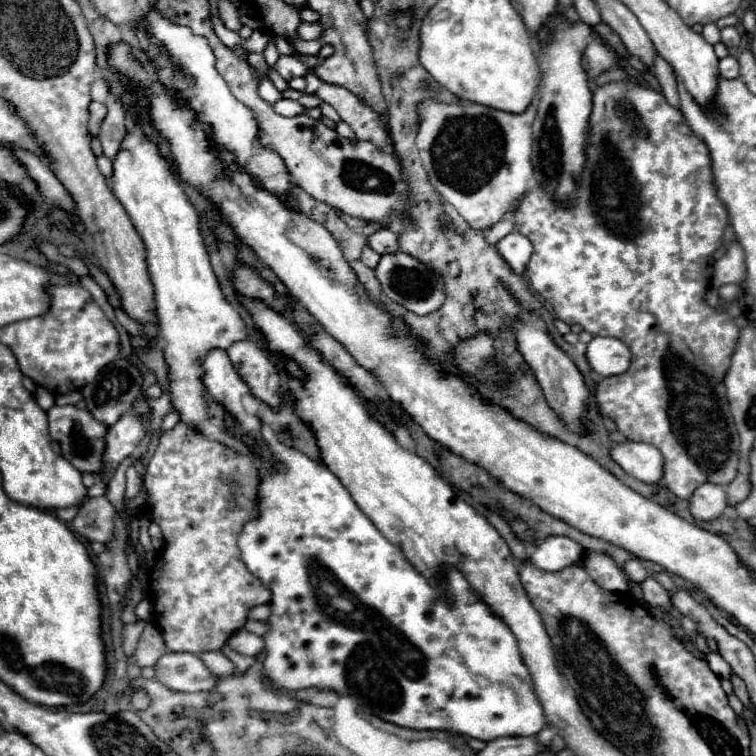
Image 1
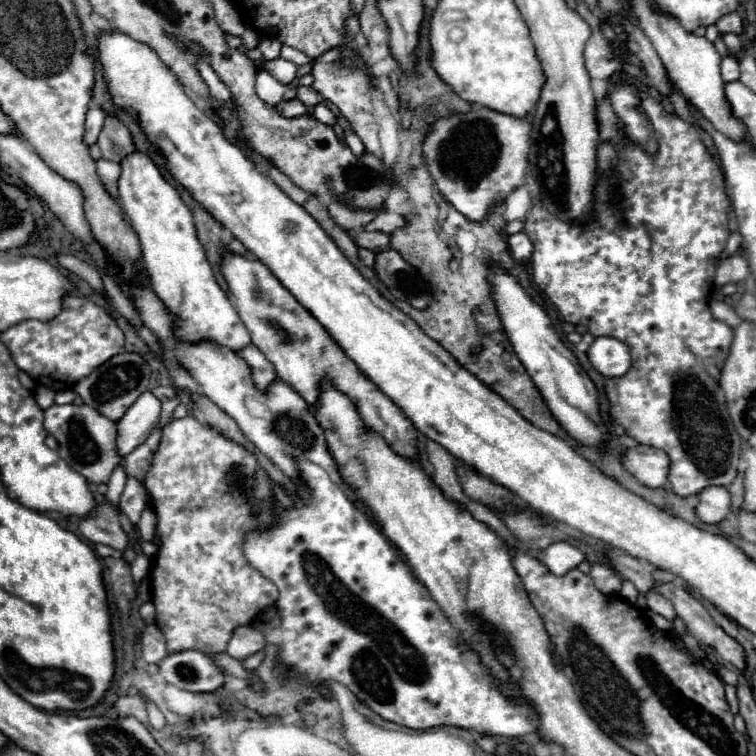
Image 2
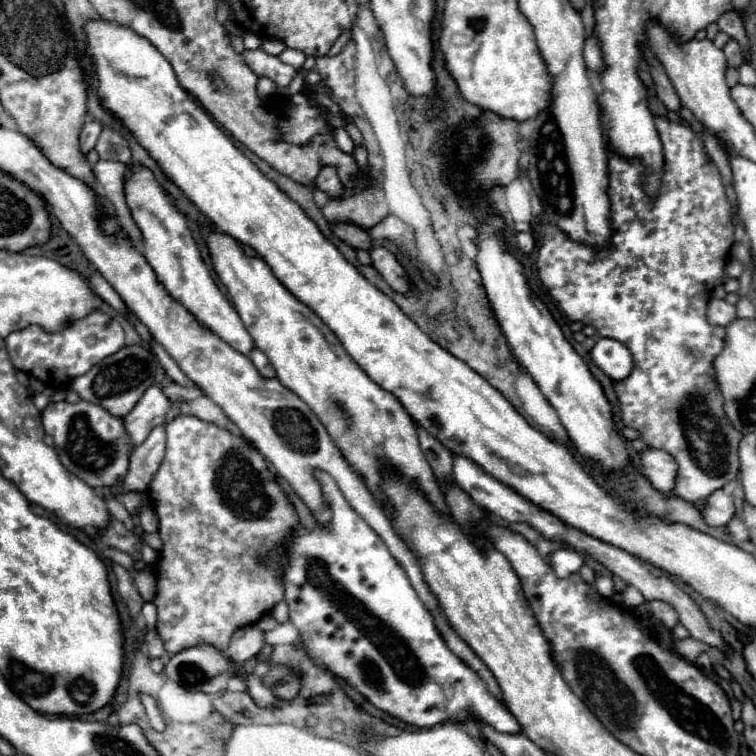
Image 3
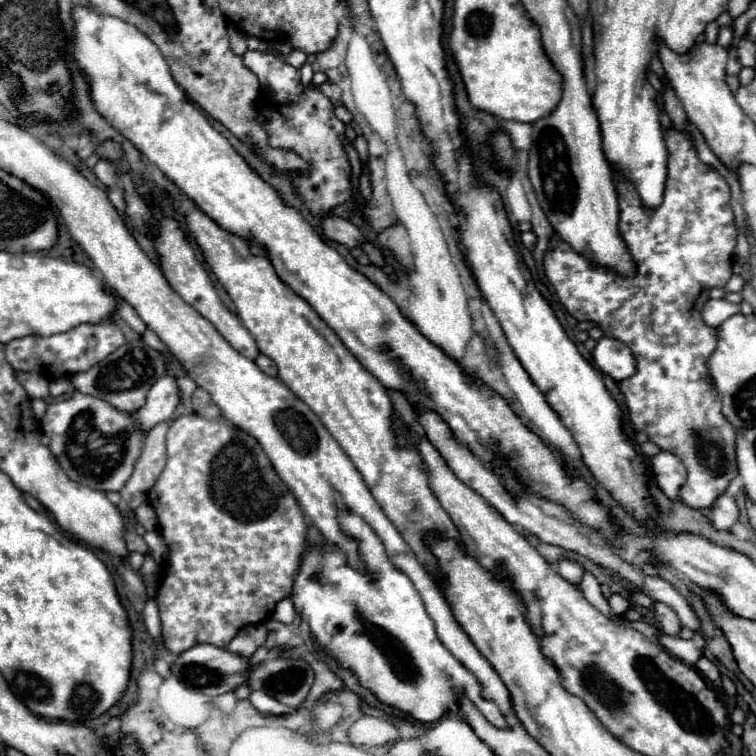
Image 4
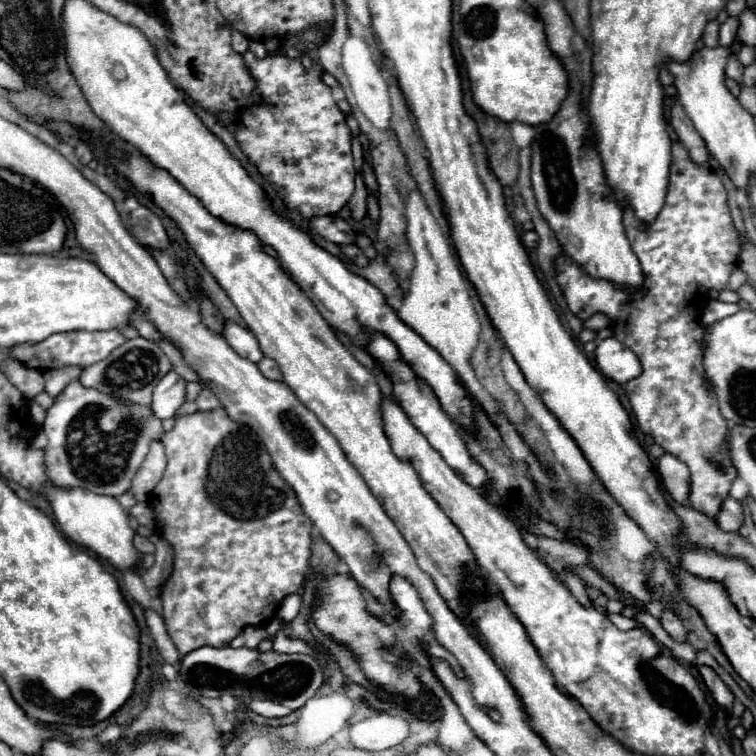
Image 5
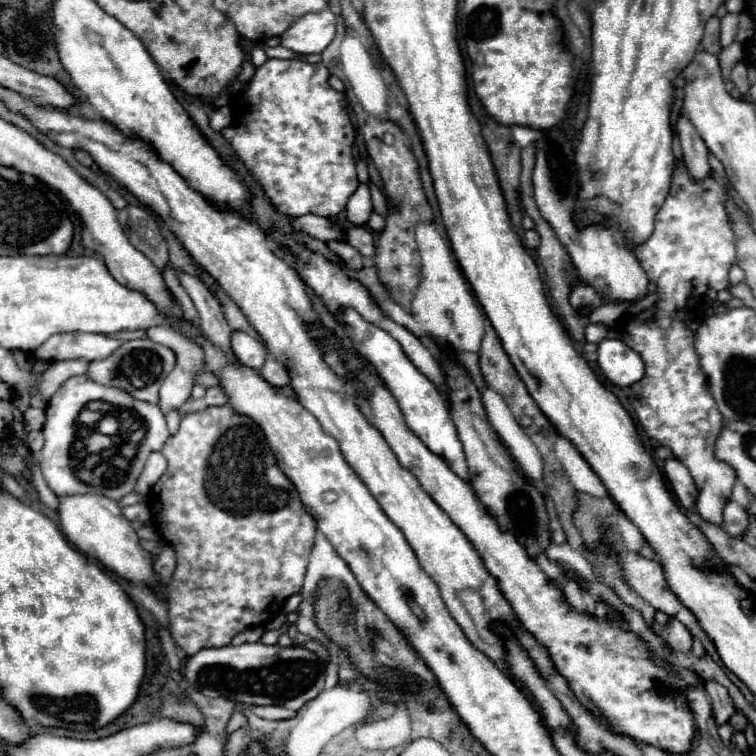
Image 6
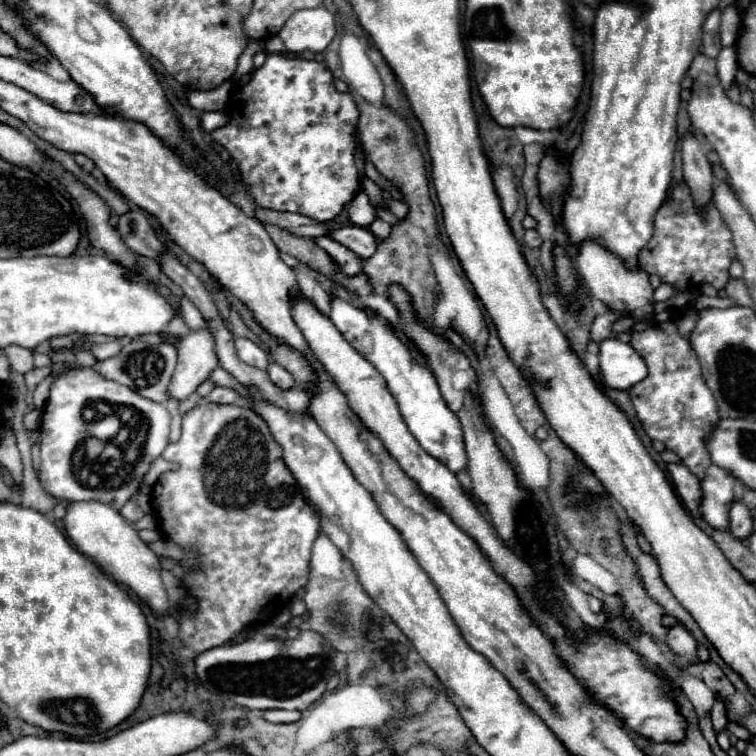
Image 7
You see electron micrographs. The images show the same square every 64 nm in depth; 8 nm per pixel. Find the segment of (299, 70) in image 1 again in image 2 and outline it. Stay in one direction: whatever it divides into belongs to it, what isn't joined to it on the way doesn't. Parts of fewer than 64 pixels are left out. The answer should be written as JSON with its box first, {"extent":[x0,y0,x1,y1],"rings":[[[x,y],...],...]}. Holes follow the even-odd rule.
{"extent":[258,58,298,84],"rings":[[[274,58],[274,60],[262,60],[260,68],[258,70],[266,70],[268,74],[272,74],[278,82],[282,84],[288,84],[294,80],[296,72],[298,72],[298,66],[294,62],[288,62],[284,58]]]}

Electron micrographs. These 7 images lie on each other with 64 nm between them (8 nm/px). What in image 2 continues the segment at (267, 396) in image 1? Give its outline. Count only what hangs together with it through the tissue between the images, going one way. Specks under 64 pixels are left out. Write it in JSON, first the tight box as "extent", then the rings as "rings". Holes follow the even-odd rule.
{"extent":[240,344,278,390],"rings":[[[254,344],[246,346],[240,352],[240,356],[250,364],[252,376],[254,376],[254,384],[256,384],[258,390],[266,390],[278,378],[276,372],[274,372],[274,366],[268,362],[268,358]]]}

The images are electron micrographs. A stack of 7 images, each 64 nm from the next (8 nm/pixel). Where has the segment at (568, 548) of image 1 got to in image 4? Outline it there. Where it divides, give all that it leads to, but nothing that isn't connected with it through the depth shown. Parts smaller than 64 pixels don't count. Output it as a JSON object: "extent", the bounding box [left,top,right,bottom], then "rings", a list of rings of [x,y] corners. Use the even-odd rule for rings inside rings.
{"extent":[556,560,584,586],"rings":[[[560,560],[558,566],[556,566],[556,570],[558,570],[558,574],[560,574],[564,580],[568,580],[568,582],[574,584],[574,586],[578,586],[578,584],[582,582],[584,570],[582,570],[582,566],[580,566],[578,562],[574,562],[574,560]]]}

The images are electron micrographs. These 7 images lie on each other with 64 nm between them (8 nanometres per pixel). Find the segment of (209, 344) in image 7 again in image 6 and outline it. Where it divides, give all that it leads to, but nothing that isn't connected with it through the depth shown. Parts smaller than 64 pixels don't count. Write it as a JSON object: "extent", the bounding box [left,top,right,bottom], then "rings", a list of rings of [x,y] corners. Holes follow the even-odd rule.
{"extent":[146,326,206,414],"rings":[[[156,326],[156,328],[148,328],[146,332],[152,342],[172,348],[178,356],[176,368],[168,374],[168,378],[164,380],[164,384],[160,388],[158,404],[160,404],[162,412],[166,414],[174,408],[180,408],[190,398],[196,374],[202,372],[206,366],[204,348],[196,340],[186,338],[184,334],[180,334],[178,330],[170,328],[170,326]]]}

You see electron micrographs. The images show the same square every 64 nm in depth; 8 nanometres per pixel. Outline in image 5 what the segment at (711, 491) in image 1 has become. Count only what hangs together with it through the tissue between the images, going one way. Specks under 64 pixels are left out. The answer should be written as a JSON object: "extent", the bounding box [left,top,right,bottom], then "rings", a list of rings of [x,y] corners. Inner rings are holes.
{"extent":[716,498,744,532],"rings":[[[726,498],[722,504],[720,514],[716,516],[716,524],[724,530],[724,532],[738,532],[740,526],[744,522],[744,514],[742,514],[742,506],[738,500],[734,498]]]}

